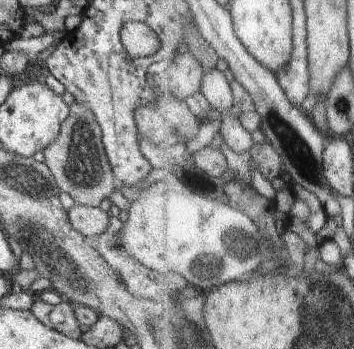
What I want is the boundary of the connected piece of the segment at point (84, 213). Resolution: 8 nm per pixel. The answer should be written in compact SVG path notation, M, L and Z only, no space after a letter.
M78 204L71 208L68 213L68 221L74 230L83 237L93 237L103 234L109 226L109 213L99 208L92 208Z

